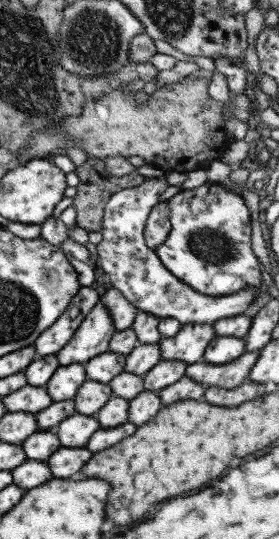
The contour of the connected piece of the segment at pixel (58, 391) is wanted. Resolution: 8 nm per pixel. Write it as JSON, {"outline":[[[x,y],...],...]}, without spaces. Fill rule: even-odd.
{"outline":[[[83,363],[58,366],[45,385],[47,396],[51,402],[73,399],[79,386],[86,381]]]}

